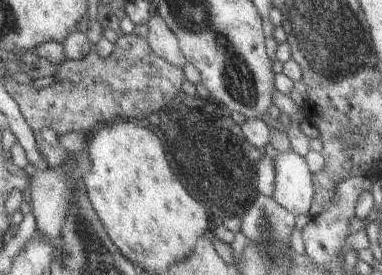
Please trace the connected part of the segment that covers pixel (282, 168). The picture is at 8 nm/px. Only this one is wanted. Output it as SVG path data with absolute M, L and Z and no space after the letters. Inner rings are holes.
M288 149L273 159L275 181L271 197L294 216L308 216L310 199L315 193L314 176L305 158Z

